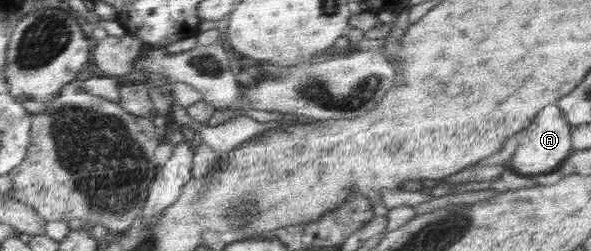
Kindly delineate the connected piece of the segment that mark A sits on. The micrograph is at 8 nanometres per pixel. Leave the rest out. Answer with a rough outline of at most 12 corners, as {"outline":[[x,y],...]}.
{"outline":[[555,103],[519,133],[507,167],[532,177],[572,152],[571,125]]}

